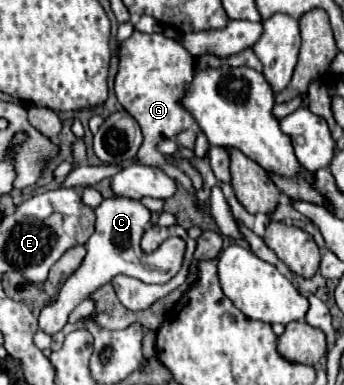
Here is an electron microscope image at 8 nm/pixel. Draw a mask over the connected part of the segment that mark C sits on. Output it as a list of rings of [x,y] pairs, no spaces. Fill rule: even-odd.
[[[120,195],[106,197],[100,203],[100,207],[96,207],[96,231],[90,237],[90,241],[86,243],[88,253],[86,253],[80,269],[64,283],[58,299],[40,311],[40,317],[38,317],[40,331],[44,331],[48,335],[58,333],[64,327],[72,309],[80,301],[84,301],[92,291],[96,291],[98,287],[108,283],[118,273],[132,275],[144,283],[166,283],[178,273],[178,269],[182,265],[182,255],[178,255],[178,259],[176,257],[154,259],[152,255],[142,253],[140,239],[142,239],[146,227],[150,225],[150,219],[152,219],[152,213],[138,199],[130,199],[130,197],[120,197]]]

